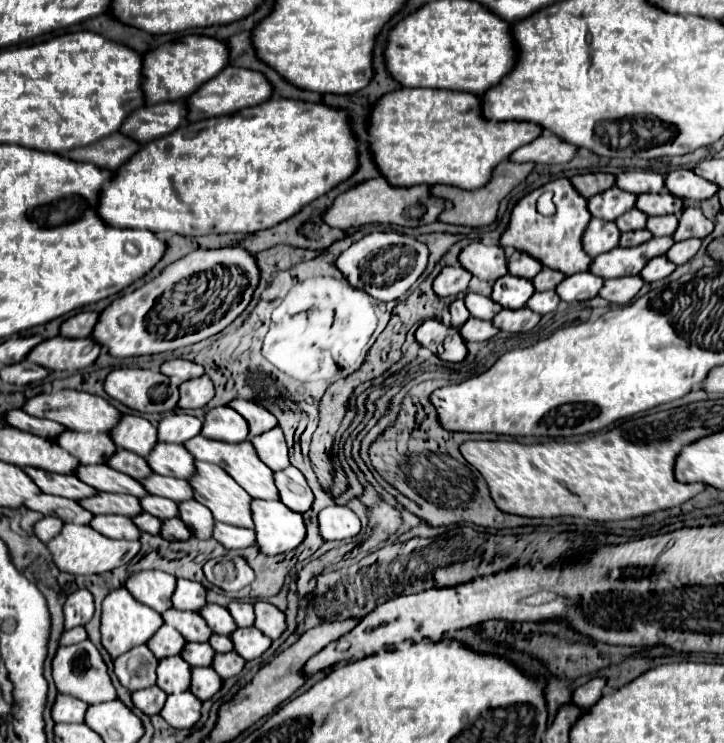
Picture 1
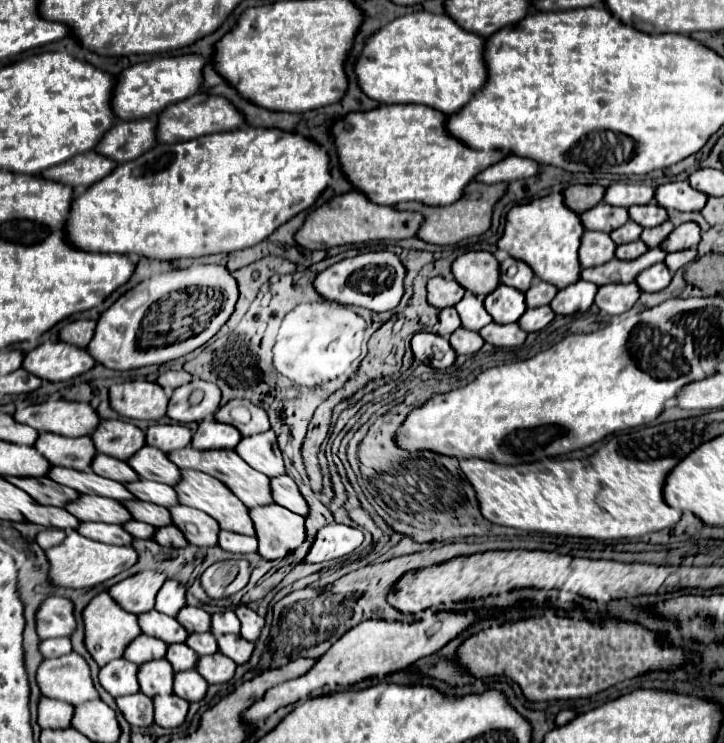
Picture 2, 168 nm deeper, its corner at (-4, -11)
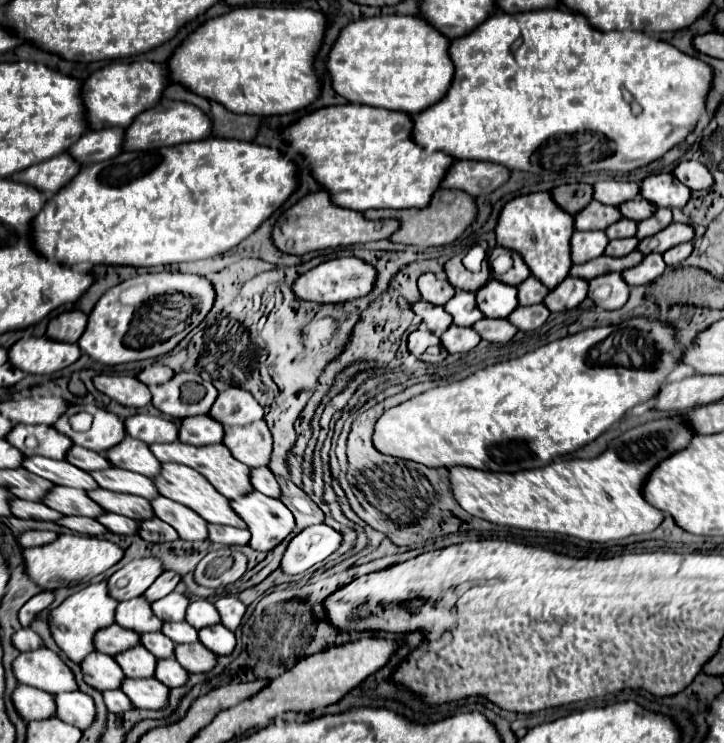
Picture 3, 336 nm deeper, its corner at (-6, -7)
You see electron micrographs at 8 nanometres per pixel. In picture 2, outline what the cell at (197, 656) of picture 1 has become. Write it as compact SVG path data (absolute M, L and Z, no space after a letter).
M183 643L167 645L165 659L171 663L173 671L187 671L187 669L195 669L195 663L197 663L197 655L193 655L193 651L189 651L189 647L185 647Z

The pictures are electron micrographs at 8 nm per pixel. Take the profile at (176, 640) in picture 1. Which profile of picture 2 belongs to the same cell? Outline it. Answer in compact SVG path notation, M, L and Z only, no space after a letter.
M137 635L137 639L133 639L125 651L123 651L123 659L131 661L131 663L145 663L151 659L163 659L165 657L165 643L161 639L153 639L149 635Z

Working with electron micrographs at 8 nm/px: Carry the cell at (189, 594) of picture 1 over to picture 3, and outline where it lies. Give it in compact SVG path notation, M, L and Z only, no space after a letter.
M165 571L165 573L145 591L145 597L147 597L151 603L157 601L157 599L163 599L163 597L167 597L167 595L177 587L179 581L181 581L181 577L175 575L175 571Z

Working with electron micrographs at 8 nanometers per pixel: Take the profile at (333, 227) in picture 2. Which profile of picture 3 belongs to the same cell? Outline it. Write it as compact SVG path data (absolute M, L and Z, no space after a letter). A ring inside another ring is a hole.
M317 191L303 197L299 203L295 203L287 213L283 213L277 219L277 225L273 229L273 243L285 253L303 255L315 249L333 249L333 247L347 247L347 245L357 245L367 241L389 239L389 235L393 235L397 229L399 229L397 219L387 219L387 221L363 219L361 211L353 211L353 209L331 203L329 191ZM319 221L327 221L327 225L321 227Z

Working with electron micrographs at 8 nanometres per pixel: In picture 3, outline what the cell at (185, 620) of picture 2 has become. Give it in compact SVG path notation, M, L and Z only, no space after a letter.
M173 591L165 599L155 601L151 607L153 607L153 613L163 621L185 621L183 615L187 611L187 603L191 603L187 595Z

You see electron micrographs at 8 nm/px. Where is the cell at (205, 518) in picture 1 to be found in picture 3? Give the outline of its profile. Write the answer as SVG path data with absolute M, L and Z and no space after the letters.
M157 497L151 501L155 517L169 523L173 529L177 529L179 537L185 541L207 541L207 527L209 523L195 515L195 511L189 511L189 507L183 507L171 499Z

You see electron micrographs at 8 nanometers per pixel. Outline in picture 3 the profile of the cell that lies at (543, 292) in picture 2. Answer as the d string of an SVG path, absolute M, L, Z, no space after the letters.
M533 275L529 279L525 279L517 289L519 289L519 305L543 303L543 299L549 293L549 289L539 279L535 279Z

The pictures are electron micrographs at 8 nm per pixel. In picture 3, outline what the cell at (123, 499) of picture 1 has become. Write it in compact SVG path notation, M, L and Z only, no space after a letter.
M53 487L43 499L43 503L47 503L47 507L55 511L61 511L63 515L99 517L107 513L83 489L73 489L73 487Z

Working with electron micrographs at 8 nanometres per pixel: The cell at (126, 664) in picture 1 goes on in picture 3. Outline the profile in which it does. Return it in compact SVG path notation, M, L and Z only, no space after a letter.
M99 651L87 655L85 661L81 663L81 669L83 669L85 681L99 691L119 689L125 679L119 663L115 663L111 655L103 655Z

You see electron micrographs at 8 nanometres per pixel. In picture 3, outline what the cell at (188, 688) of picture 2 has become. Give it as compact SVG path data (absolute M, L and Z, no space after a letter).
M161 659L157 661L155 677L167 687L183 687L189 681L189 671L179 667L175 659Z

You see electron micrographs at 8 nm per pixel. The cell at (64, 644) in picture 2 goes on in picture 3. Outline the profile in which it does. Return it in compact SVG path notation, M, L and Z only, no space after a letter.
M21 629L19 633L13 635L13 641L15 641L17 649L21 649L21 651L35 651L35 649L43 647L41 635L31 629Z

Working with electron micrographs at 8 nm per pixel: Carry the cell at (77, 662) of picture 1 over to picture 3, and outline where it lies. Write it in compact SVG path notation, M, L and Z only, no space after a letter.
M37 649L21 653L13 661L13 671L19 683L49 691L53 695L79 689L73 671L51 649Z

